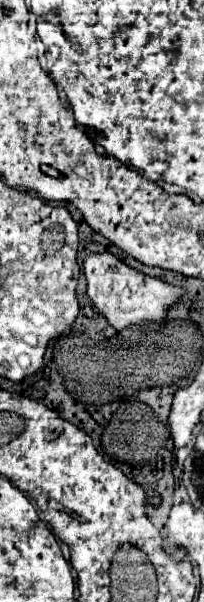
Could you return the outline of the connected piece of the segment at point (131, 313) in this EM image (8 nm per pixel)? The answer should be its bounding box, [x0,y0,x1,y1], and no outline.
[83,252,185,330]

